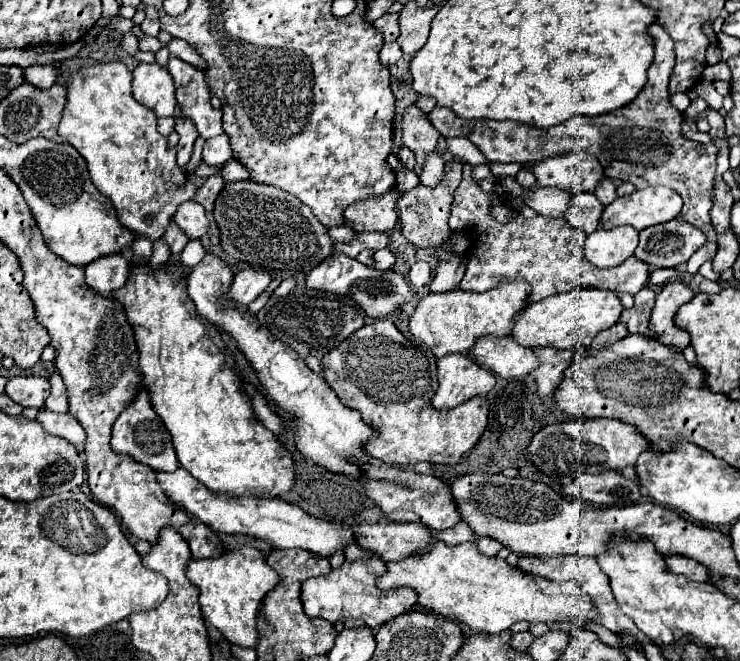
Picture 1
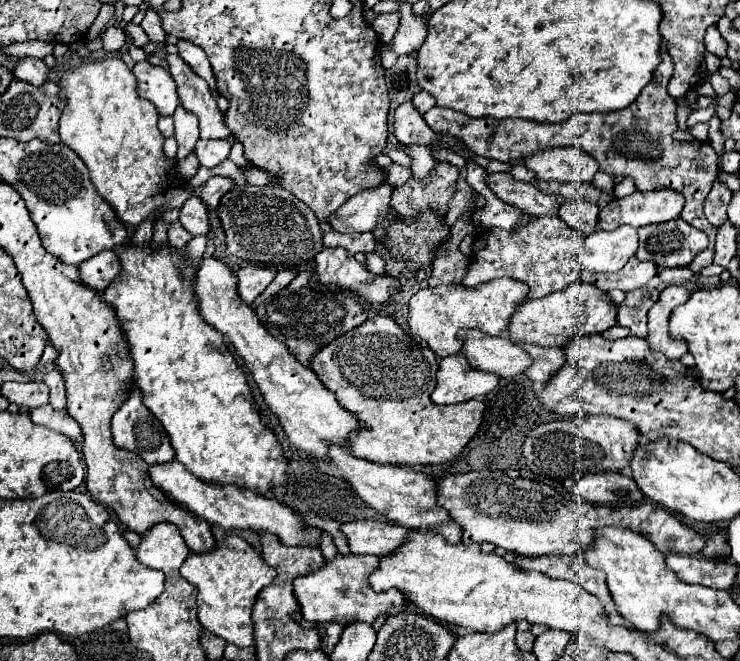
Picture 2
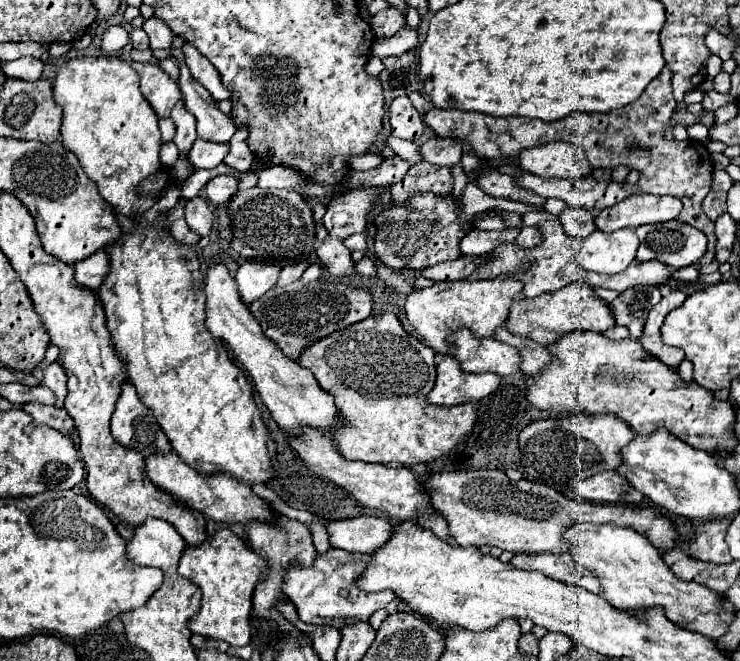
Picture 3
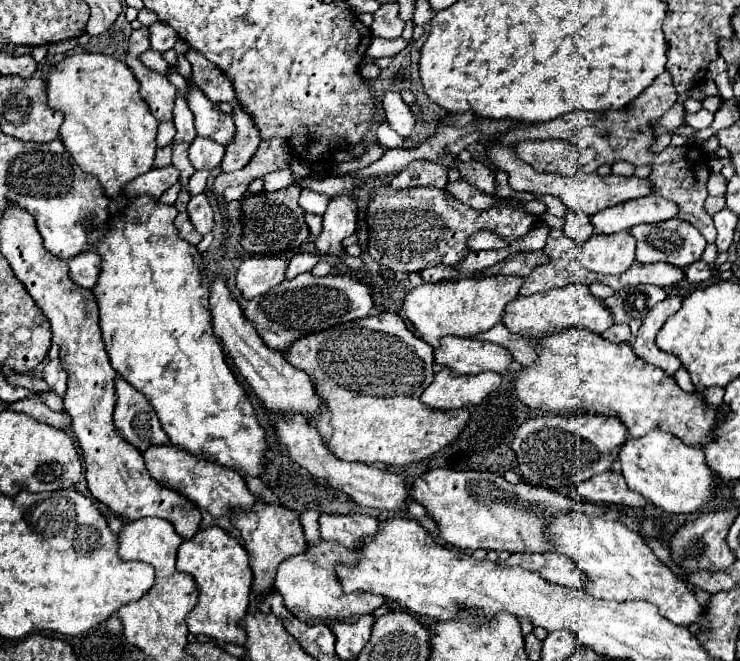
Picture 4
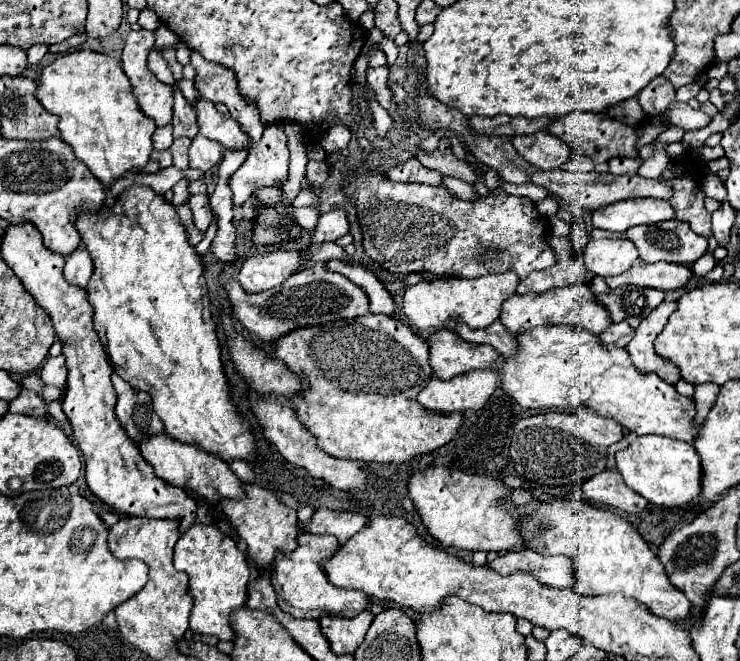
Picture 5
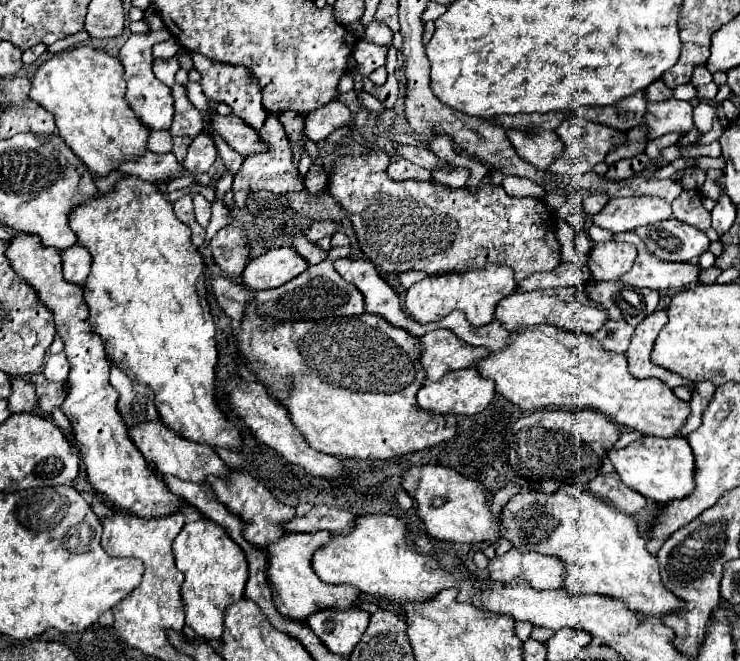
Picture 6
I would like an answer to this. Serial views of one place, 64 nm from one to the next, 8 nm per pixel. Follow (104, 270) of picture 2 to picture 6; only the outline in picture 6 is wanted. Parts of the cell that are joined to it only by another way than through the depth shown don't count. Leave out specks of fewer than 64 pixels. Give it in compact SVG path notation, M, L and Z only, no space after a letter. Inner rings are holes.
M74 246L62 252L62 264L64 264L64 278L72 284L84 286L88 274L90 274L90 252L84 246Z

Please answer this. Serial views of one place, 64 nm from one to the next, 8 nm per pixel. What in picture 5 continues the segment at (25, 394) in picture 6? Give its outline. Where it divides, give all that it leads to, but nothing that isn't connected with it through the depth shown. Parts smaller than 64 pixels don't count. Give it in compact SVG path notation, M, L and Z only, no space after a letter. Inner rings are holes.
M22 390L20 396L10 402L10 412L34 416L34 418L48 418L44 400L36 392L28 392L28 390Z

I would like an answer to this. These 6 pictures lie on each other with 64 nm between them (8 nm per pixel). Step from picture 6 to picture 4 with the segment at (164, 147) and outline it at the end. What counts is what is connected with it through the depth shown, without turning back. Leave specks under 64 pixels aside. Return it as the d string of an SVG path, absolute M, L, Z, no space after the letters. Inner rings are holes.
M168 120L168 122L160 122L160 124L158 124L158 138L156 138L158 146L162 148L162 146L172 144L174 134L176 134L176 128L174 128L174 122L172 122L172 120Z

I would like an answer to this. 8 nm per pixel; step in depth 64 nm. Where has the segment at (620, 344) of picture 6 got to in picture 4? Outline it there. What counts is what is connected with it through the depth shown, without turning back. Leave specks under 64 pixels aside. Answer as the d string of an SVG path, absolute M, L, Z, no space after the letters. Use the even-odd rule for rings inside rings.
M614 324L602 336L610 342L628 342L632 334L630 334L630 328L626 328L626 324Z

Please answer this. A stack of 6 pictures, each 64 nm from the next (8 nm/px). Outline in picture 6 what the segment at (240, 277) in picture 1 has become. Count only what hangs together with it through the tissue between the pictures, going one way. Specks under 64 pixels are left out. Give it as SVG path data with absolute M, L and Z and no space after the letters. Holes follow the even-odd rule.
M274 248L252 258L242 272L242 280L250 290L278 288L302 274L308 266L294 248Z

